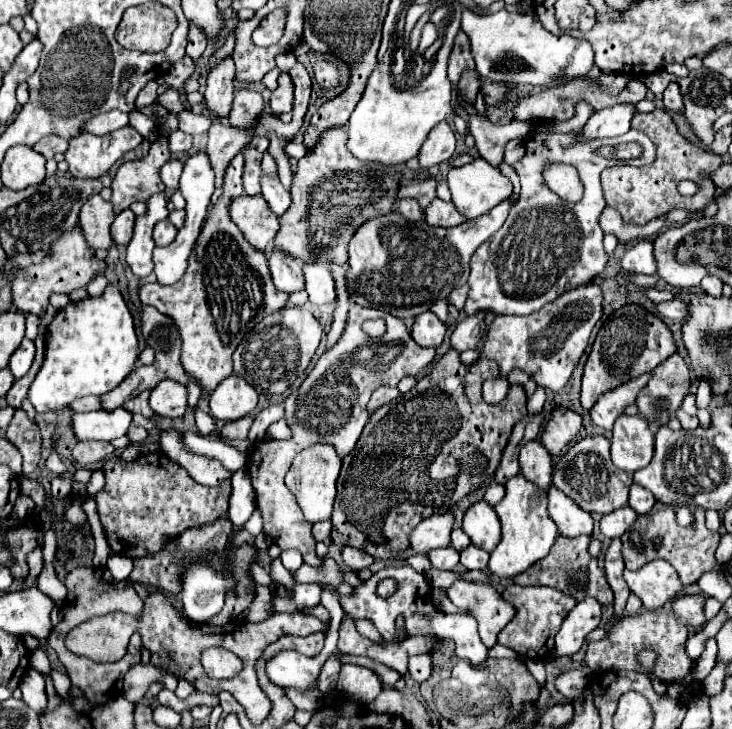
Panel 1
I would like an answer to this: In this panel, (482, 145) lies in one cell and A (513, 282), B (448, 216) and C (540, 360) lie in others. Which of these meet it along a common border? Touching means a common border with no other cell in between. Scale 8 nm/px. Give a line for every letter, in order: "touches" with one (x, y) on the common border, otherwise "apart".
A: touches (529, 130)
B: apart
C: apart

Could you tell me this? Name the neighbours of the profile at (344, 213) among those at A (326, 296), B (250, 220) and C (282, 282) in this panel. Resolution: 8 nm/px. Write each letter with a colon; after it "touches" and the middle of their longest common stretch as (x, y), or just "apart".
A: touches (317, 262)
B: touches (277, 232)
C: touches (288, 255)

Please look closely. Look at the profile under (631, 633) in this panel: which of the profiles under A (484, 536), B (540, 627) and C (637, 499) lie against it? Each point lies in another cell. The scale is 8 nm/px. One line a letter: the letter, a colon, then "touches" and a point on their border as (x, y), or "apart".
A: apart
B: apart
C: apart

